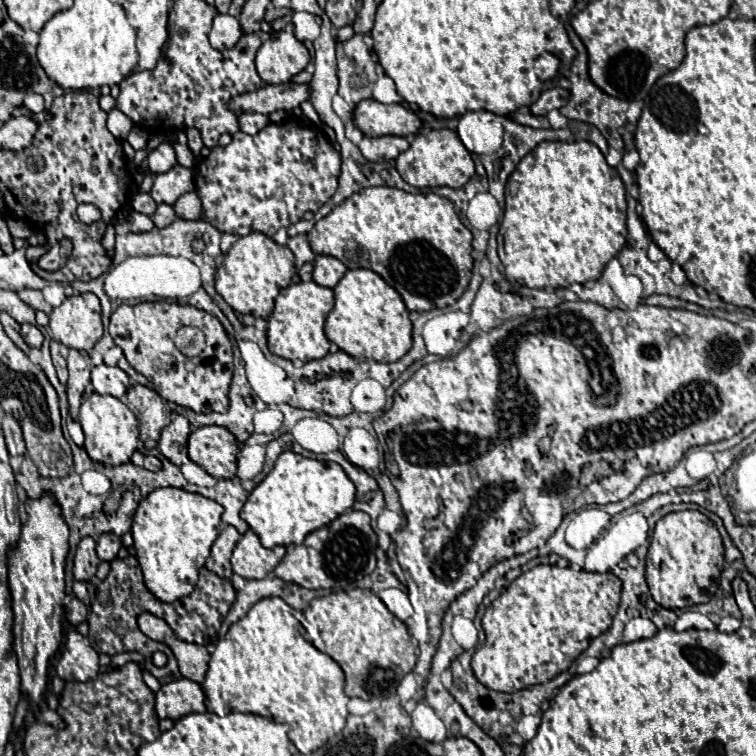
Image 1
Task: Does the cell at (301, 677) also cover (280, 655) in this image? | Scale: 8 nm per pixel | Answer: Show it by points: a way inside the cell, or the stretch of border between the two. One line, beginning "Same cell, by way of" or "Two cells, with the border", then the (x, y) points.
Same cell, by way of (292, 665)

